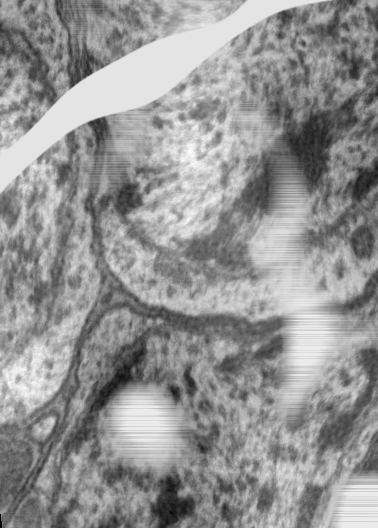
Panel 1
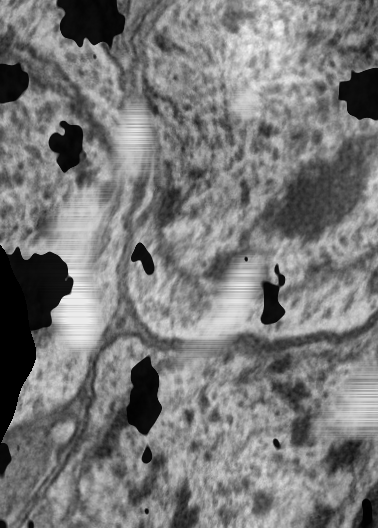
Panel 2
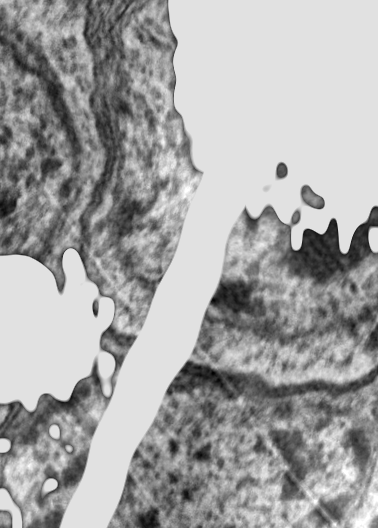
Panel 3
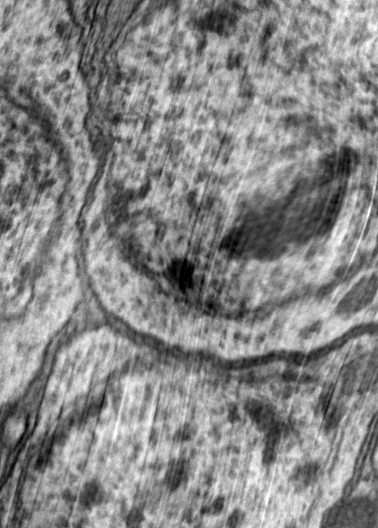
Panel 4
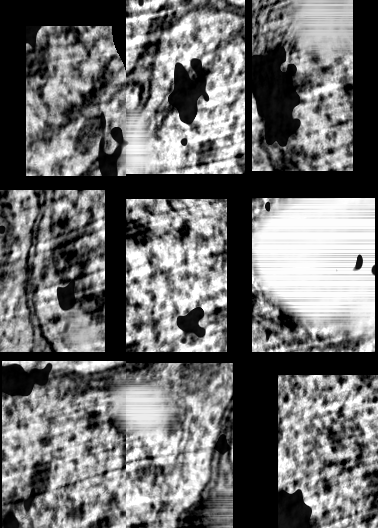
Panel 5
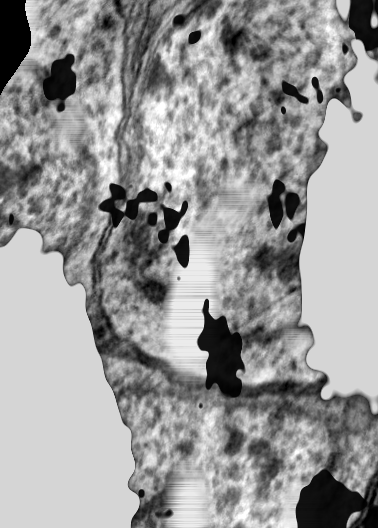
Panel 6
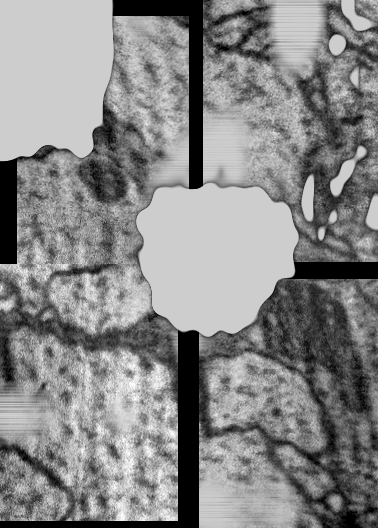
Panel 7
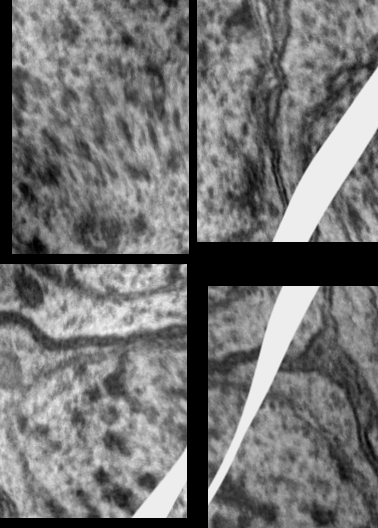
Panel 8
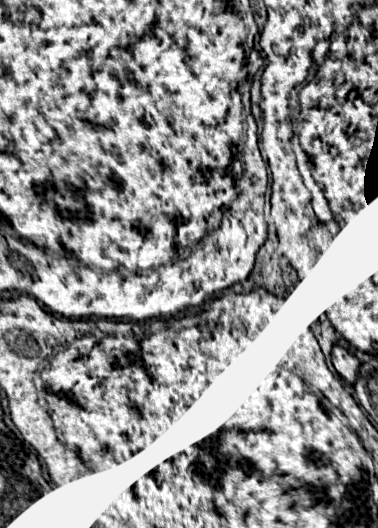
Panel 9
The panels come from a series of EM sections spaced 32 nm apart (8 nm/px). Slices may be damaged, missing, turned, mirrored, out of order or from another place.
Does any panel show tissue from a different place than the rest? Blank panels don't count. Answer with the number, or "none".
7

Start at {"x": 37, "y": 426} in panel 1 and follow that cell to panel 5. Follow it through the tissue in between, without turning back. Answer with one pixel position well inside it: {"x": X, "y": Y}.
{"x": 130, "y": 97}

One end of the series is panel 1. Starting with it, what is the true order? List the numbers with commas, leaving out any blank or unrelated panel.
1, 2, 3, 4, 5, 6, 8, 9

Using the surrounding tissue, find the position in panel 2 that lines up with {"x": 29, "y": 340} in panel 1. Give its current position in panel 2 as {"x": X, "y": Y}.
{"x": 52, "y": 336}

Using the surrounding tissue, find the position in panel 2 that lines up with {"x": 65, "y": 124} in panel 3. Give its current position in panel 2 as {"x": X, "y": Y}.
{"x": 95, "y": 135}

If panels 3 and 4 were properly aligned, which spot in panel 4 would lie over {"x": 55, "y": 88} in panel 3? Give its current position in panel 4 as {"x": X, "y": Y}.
{"x": 49, "y": 120}

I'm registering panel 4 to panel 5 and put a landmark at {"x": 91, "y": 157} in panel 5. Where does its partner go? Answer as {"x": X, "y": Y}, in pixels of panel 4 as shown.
{"x": 351, "y": 325}

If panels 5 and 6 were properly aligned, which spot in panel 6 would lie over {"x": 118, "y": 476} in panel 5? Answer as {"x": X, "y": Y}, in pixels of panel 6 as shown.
{"x": 248, "y": 509}

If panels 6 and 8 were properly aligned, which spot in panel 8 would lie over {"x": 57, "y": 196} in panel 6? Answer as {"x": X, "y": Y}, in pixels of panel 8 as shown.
{"x": 367, "y": 166}

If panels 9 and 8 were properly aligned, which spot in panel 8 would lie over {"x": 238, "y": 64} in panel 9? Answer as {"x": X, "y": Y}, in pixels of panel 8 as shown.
{"x": 255, "y": 79}

